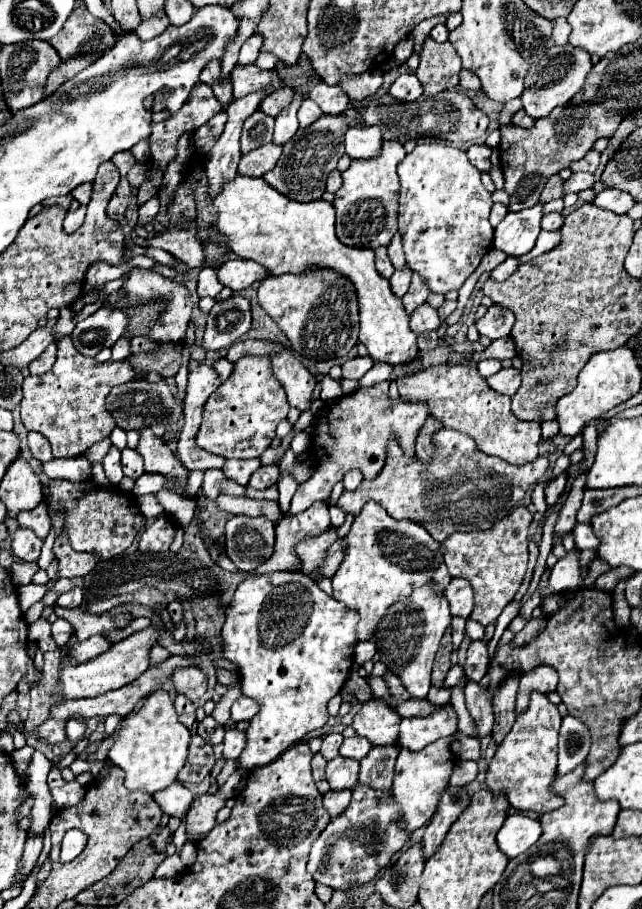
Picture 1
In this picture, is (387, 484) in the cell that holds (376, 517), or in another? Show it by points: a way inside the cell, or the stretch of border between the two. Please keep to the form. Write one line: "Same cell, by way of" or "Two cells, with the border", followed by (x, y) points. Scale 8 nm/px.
Two cells, with the border (355, 517), (364, 507), (364, 504), (371, 500), (377, 502), (394, 520), (408, 519), (419, 522), (428, 530), (430, 536), (439, 543)

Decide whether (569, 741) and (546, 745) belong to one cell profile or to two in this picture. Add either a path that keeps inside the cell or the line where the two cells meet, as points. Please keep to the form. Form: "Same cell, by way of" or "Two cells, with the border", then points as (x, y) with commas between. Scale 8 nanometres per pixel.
Two cells, with the border (555, 777), (557, 772), (557, 749), (559, 742), (559, 731), (563, 719)

